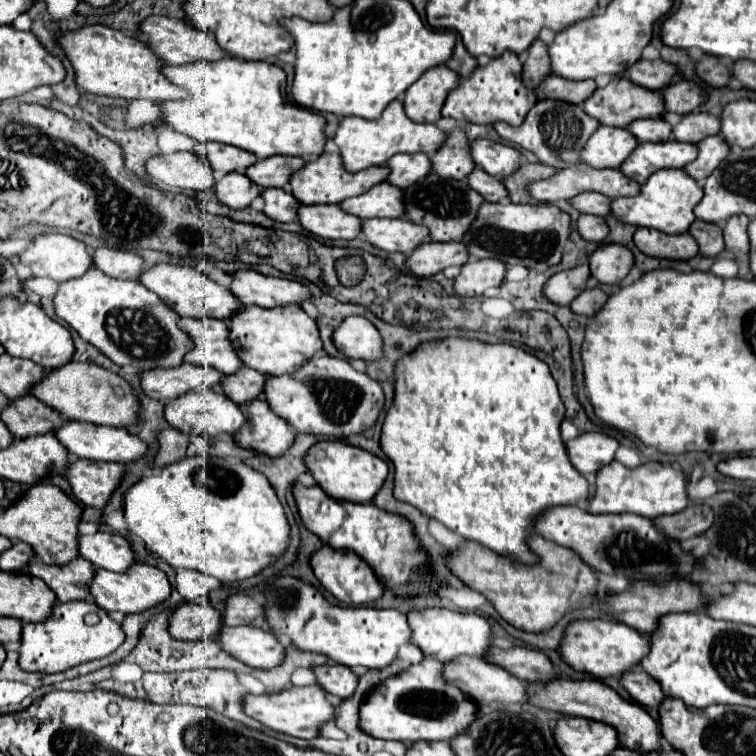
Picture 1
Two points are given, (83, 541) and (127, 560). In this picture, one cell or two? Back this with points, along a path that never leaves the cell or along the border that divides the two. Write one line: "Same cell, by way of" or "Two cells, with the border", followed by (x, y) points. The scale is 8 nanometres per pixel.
Same cell, by way of (103, 544), (123, 563)

